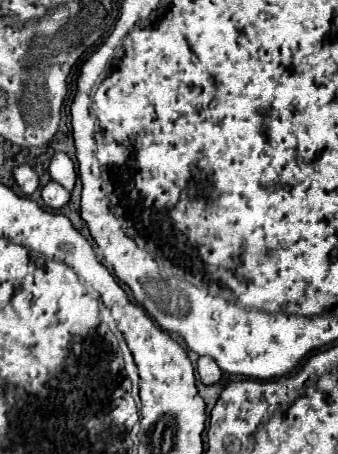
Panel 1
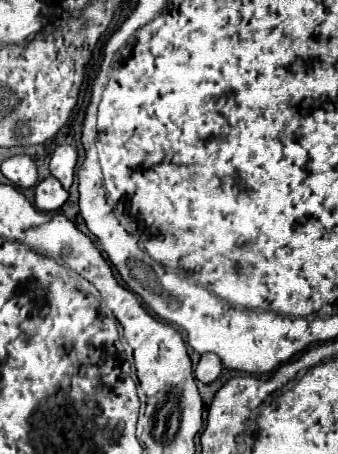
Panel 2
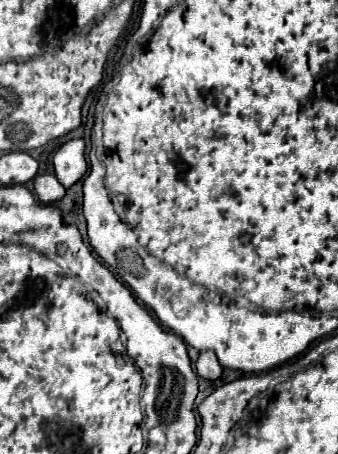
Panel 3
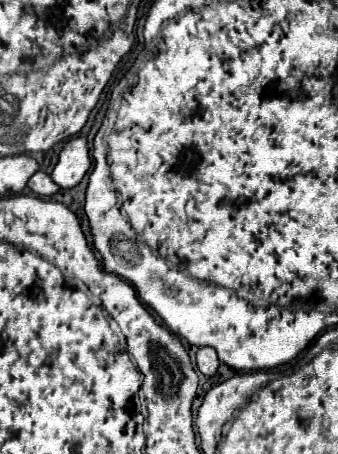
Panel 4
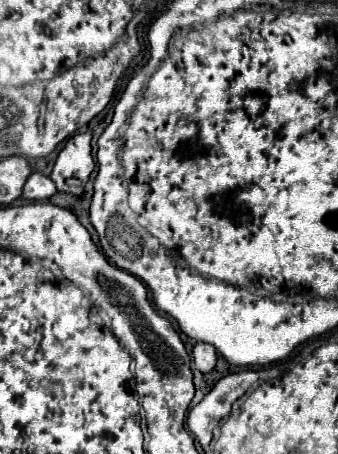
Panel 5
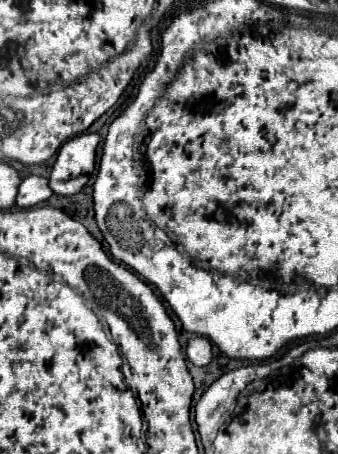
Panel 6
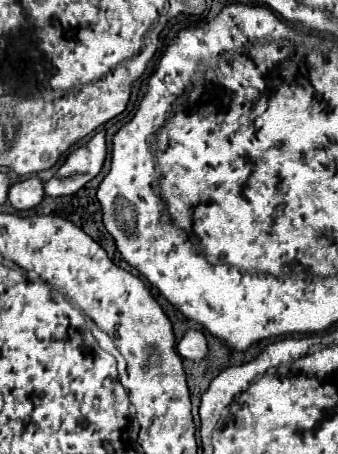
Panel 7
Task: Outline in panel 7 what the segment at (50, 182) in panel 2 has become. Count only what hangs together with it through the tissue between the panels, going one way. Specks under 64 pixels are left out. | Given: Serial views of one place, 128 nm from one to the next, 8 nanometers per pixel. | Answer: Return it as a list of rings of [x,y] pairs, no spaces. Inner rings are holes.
[[[38,178],[16,182],[8,190],[8,202],[14,210],[32,210],[44,198],[44,184]]]

